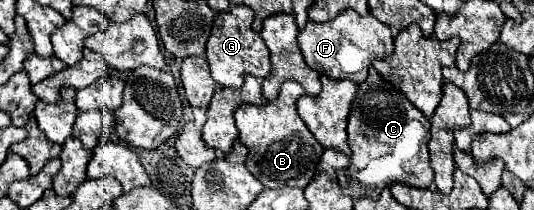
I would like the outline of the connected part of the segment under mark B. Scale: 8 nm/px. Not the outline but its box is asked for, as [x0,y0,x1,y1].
[234,80,324,188]

